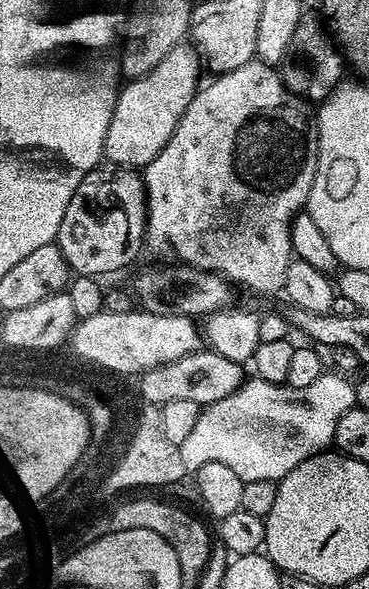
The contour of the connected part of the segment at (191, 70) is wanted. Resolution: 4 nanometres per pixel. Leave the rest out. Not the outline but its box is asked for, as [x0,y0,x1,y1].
[103,44,201,168]

